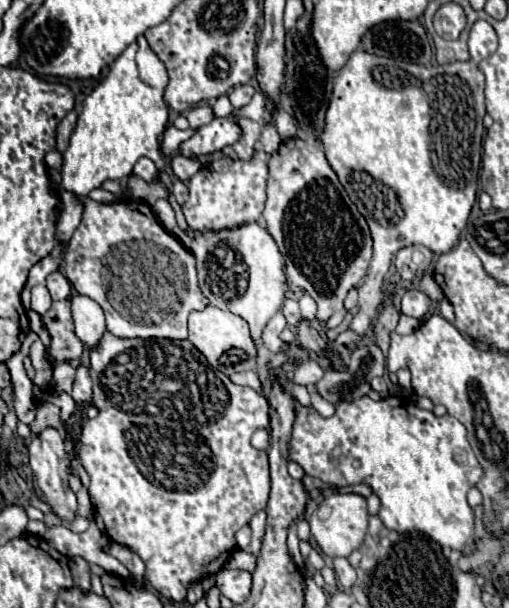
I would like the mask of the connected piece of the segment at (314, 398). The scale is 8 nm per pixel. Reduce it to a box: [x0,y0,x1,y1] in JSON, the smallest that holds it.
[307,383,335,417]

